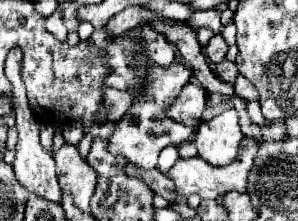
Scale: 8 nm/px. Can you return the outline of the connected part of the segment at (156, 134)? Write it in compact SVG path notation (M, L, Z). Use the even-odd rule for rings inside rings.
M172 63L170 67L154 67L148 65L144 73L144 87L136 93L130 109L118 121L114 133L106 139L108 151L114 155L124 155L130 163L142 169L154 169L158 163L158 155L168 145L180 145L194 139L195 130L168 118L166 109L178 97L180 89L190 81L192 71L184 63Z

